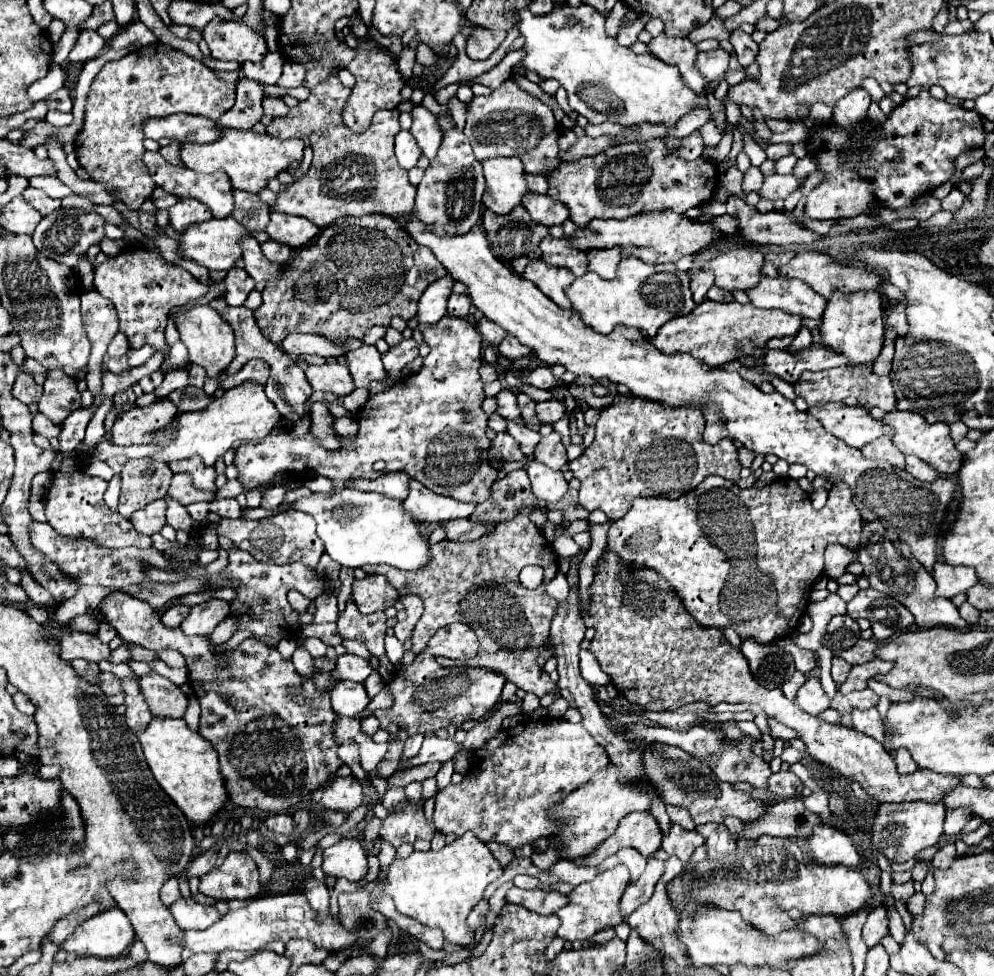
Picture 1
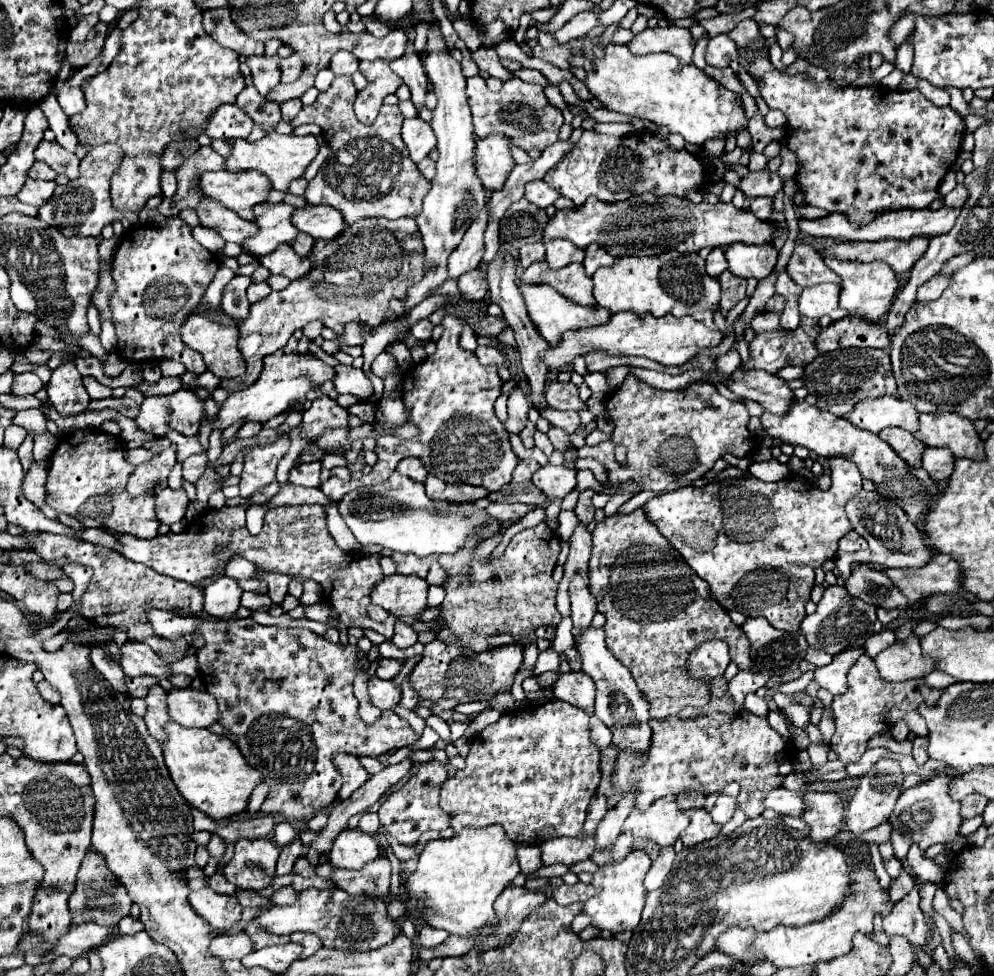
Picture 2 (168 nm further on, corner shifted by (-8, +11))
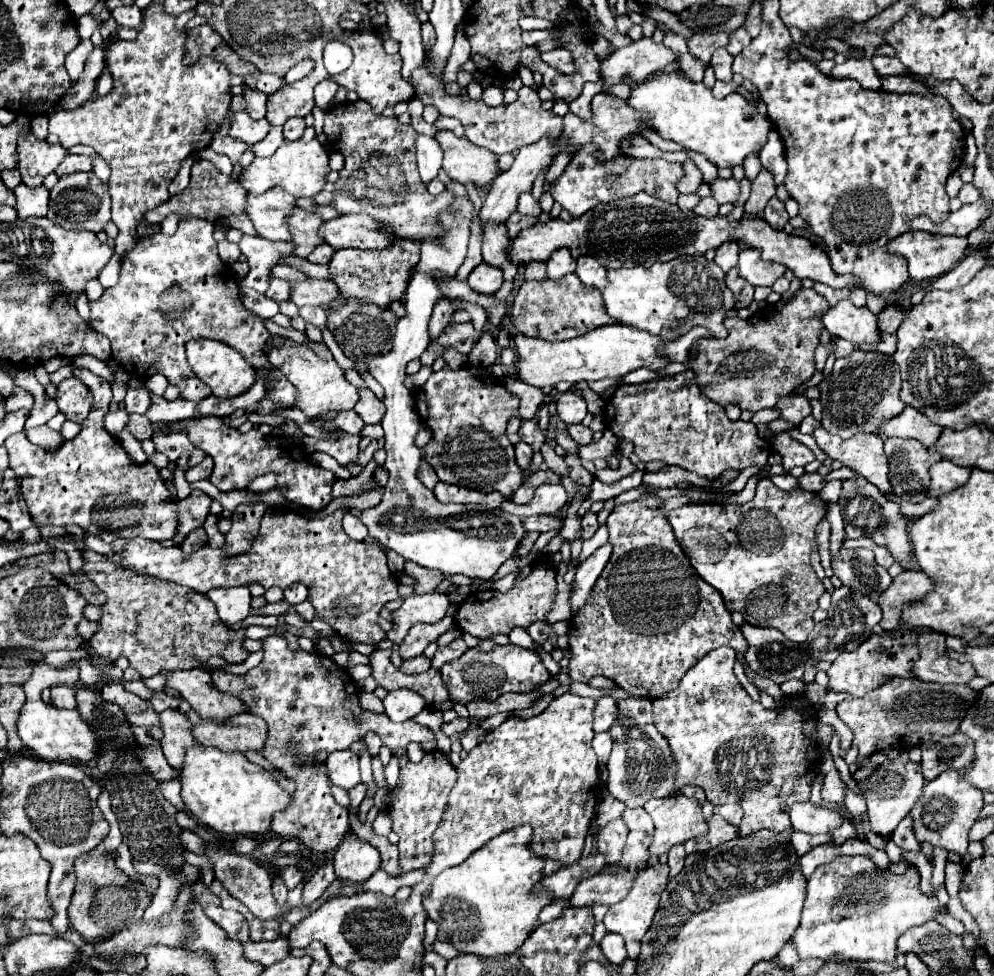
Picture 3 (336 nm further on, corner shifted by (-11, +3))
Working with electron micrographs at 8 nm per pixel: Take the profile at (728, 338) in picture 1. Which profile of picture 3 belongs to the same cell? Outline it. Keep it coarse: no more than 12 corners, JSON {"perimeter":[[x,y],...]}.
{"perimeter":[[624,324],[564,342],[516,334],[514,378],[536,388],[670,362],[660,336]]}

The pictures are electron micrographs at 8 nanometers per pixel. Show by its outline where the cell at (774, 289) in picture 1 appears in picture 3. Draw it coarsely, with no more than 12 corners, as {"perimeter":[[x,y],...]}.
{"perimeter":[[842,300],[822,316],[832,336],[852,344],[880,340],[876,316]]}

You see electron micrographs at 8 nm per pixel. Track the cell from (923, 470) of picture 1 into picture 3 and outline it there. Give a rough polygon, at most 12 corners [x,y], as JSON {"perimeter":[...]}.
{"perimeter":[[940,460],[930,468],[930,496],[966,484],[972,468]]}

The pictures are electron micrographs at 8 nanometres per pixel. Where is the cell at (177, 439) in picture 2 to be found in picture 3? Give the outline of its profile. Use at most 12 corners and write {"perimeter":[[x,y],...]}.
{"perimeter":[[156,432],[156,450],[176,462],[194,450],[184,432]]}

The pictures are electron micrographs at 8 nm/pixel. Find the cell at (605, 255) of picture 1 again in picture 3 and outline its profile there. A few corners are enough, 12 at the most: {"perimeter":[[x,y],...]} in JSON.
{"perimeter":[[580,256],[576,276],[598,290],[608,284],[606,268],[592,256]]}

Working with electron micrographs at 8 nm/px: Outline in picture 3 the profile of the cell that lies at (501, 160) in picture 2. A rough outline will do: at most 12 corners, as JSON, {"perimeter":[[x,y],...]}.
{"perimeter":[[450,130],[434,136],[442,168],[456,182],[486,188],[496,178],[488,148]]}

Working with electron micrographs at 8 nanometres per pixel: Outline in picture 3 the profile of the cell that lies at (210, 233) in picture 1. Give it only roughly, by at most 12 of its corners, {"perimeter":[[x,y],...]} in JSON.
{"perimeter":[[294,208],[288,226],[296,256],[306,258],[320,240],[324,220]]}

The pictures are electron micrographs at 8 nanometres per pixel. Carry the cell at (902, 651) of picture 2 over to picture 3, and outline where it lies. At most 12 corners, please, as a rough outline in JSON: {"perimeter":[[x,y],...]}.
{"perimeter":[[922,632],[916,678],[968,684],[970,662],[945,656],[944,634]]}

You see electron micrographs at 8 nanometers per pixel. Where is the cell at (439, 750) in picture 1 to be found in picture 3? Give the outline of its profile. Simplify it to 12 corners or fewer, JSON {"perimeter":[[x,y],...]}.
{"perimeter":[[332,862],[314,870],[304,884],[302,904],[310,906],[336,880]]}

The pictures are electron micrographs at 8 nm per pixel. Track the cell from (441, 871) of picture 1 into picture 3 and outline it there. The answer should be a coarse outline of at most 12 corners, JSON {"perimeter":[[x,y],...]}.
{"perimeter":[[530,826],[436,876],[438,940],[510,956],[554,902]]}

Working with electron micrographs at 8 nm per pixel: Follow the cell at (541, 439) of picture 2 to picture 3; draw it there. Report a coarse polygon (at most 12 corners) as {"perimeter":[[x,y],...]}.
{"perimeter":[[544,444],[544,462],[552,472],[568,476],[568,466],[554,452],[552,446]]}

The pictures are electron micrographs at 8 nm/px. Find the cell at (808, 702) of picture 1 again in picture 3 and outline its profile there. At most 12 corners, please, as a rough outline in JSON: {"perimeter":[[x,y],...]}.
{"perimeter":[[902,626],[840,652],[828,688],[866,696],[910,678],[916,630]]}

